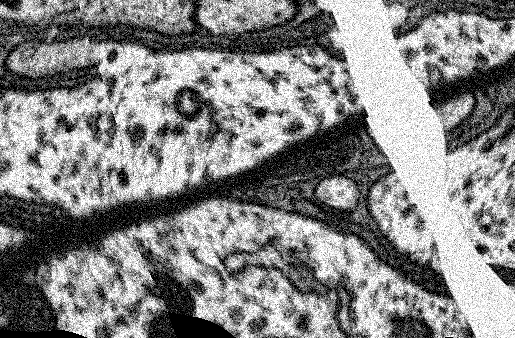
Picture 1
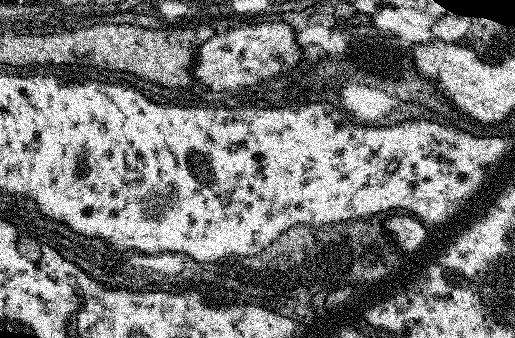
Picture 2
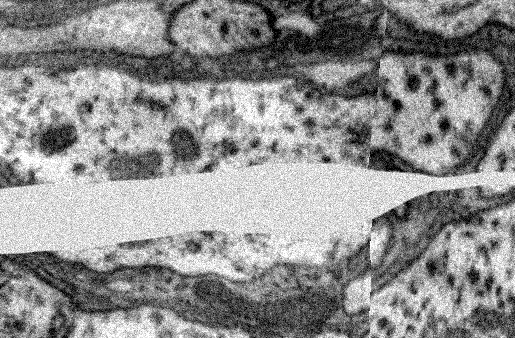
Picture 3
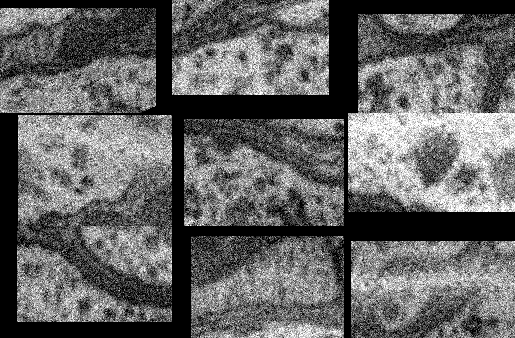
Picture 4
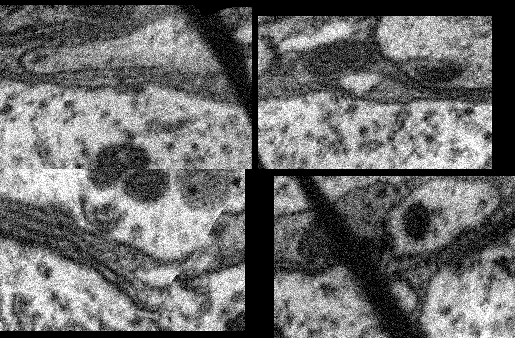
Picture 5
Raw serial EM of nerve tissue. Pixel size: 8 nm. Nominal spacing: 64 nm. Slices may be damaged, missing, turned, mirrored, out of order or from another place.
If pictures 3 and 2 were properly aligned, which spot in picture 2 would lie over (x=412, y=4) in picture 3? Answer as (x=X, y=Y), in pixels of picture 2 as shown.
(x=438, y=85)

